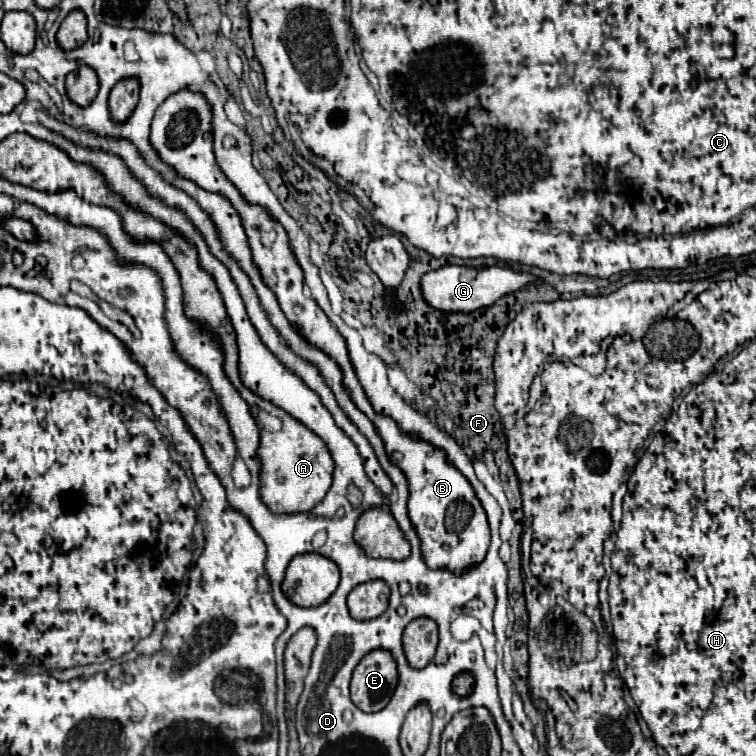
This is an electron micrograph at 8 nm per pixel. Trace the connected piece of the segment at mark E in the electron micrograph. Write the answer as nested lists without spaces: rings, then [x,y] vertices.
[[[373,650],[355,666],[351,700],[363,712],[379,712],[391,700],[397,686],[397,664],[387,650]]]

